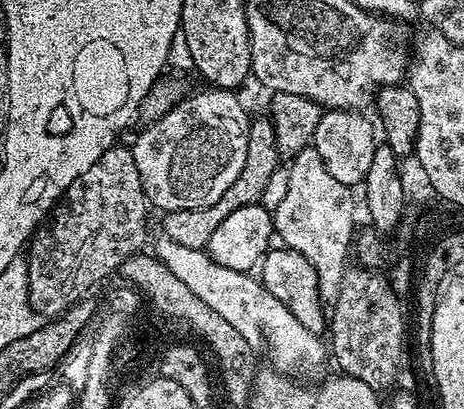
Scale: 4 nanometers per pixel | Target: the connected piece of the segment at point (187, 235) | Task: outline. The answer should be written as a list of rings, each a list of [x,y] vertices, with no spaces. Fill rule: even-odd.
[[[253,118],[248,125],[248,140],[246,141],[246,161],[242,165],[242,173],[234,177],[234,182],[230,184],[230,189],[214,201],[206,209],[178,209],[177,211],[165,211],[163,238],[174,241],[178,245],[186,245],[186,249],[198,249],[199,251],[207,248],[210,236],[214,234],[214,229],[230,217],[230,213],[235,213],[246,205],[260,203],[262,193],[266,193],[266,184],[270,181],[271,175],[275,171],[281,170],[282,156],[278,153],[278,141],[274,137],[274,125],[271,118],[264,119]]]

